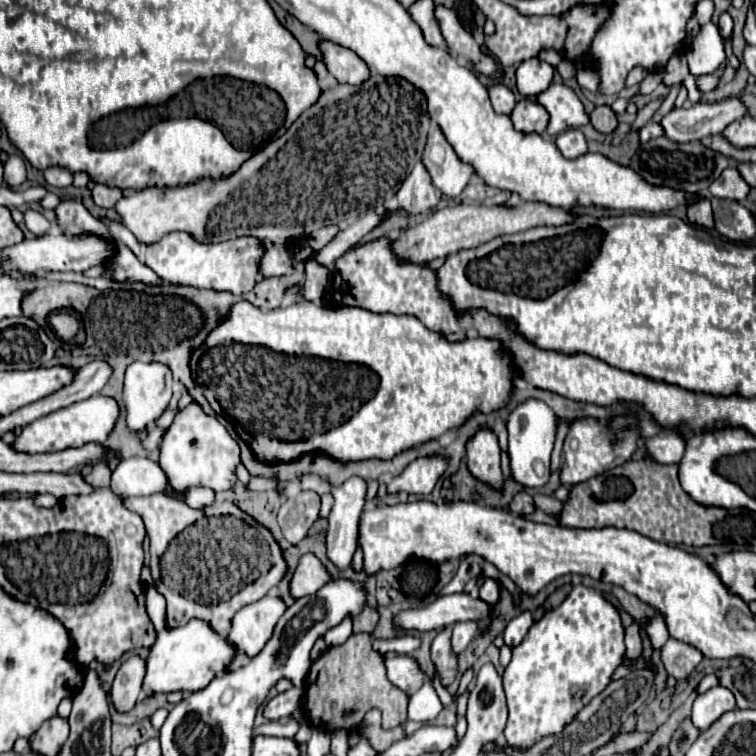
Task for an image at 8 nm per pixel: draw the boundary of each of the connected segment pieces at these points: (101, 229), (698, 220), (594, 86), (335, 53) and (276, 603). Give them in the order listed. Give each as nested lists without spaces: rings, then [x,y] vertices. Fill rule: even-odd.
[[[68,199],[64,203],[60,203],[56,207],[56,217],[58,217],[58,225],[62,231],[78,235],[78,233],[98,233],[100,237],[112,237],[108,233],[108,229],[94,219],[88,209],[74,199]]]
[[[702,199],[702,201],[698,201],[698,205],[690,205],[690,209],[686,209],[686,211],[688,211],[688,219],[694,225],[714,229],[714,213],[710,207],[710,199]]]
[[[587,70],[578,71],[576,80],[581,88],[597,92],[599,88],[599,77],[597,74]]]
[[[320,39],[318,47],[322,51],[322,61],[324,61],[326,69],[336,77],[338,83],[360,85],[362,81],[366,81],[368,67],[354,51],[340,47],[326,39]]]
[[[266,595],[256,603],[244,605],[232,621],[232,631],[228,641],[236,645],[238,653],[246,653],[250,657],[258,655],[262,647],[274,633],[278,619],[286,613],[284,599],[276,595]]]

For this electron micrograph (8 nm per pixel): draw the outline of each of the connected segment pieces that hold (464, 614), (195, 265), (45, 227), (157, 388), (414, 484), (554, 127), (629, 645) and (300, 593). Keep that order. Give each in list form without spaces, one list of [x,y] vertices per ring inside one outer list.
[[[472,593],[444,595],[424,609],[410,609],[396,615],[396,621],[404,629],[430,631],[454,625],[458,621],[484,621],[492,613],[490,605]]]
[[[174,231],[164,235],[158,243],[148,245],[144,263],[158,277],[170,283],[208,287],[242,295],[252,291],[258,281],[264,249],[266,249],[264,243],[256,237],[240,237],[236,241],[222,241],[222,243],[200,243],[198,239],[194,239],[184,231]]]
[[[28,209],[26,215],[24,215],[24,221],[26,221],[26,227],[36,233],[36,235],[46,235],[52,231],[52,225],[34,209]]]
[[[134,361],[126,369],[126,381],[124,381],[124,403],[126,403],[126,413],[128,413],[128,427],[132,431],[142,431],[142,429],[152,429],[154,419],[160,417],[168,401],[172,397],[172,373],[170,367],[158,361]]]
[[[420,457],[414,463],[406,467],[406,471],[392,479],[388,485],[390,493],[416,493],[416,495],[428,495],[438,477],[444,473],[444,461],[436,457]]]
[[[552,83],[536,99],[550,113],[550,123],[548,123],[546,133],[552,137],[562,131],[578,129],[578,127],[584,127],[590,123],[590,117],[586,115],[580,99],[568,85]]]
[[[632,623],[626,629],[626,657],[634,659],[642,653],[642,641],[640,641],[640,623]]]
[[[306,553],[300,557],[300,565],[294,571],[294,577],[290,583],[290,593],[296,599],[314,595],[328,579],[330,579],[330,573],[324,567],[324,563],[314,553]]]

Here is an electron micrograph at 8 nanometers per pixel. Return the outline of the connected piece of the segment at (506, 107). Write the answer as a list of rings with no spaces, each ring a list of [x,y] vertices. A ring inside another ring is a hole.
[[[496,83],[496,85],[488,87],[488,93],[490,93],[490,101],[492,101],[492,107],[496,113],[502,113],[502,115],[512,113],[516,99],[514,99],[514,93],[504,83]]]

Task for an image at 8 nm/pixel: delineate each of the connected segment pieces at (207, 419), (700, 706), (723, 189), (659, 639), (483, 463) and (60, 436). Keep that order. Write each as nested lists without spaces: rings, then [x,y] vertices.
[[[192,401],[180,409],[160,439],[158,465],[166,473],[170,487],[184,493],[190,487],[210,487],[216,493],[228,491],[236,485],[236,467],[240,465],[240,445],[226,431],[214,413],[208,413],[200,403]]]
[[[716,685],[714,689],[708,689],[706,693],[698,695],[692,709],[692,723],[704,731],[708,729],[722,713],[732,711],[736,707],[736,699],[730,689],[724,685]]]
[[[726,167],[722,175],[710,185],[712,197],[718,199],[732,199],[732,201],[744,201],[750,193],[750,185],[744,181],[744,177],[738,173],[736,167]]]
[[[656,613],[654,619],[648,621],[646,625],[646,633],[652,641],[652,647],[662,647],[666,641],[668,641],[668,629],[666,629],[666,623],[664,623],[664,617],[660,613]]]
[[[480,425],[478,431],[466,443],[466,463],[468,471],[482,483],[492,487],[502,487],[502,469],[500,469],[500,445],[496,433]]]
[[[94,395],[90,399],[84,399],[70,407],[58,409],[50,415],[40,417],[38,421],[26,425],[12,447],[18,451],[24,451],[24,453],[52,453],[52,451],[62,451],[68,447],[78,447],[84,443],[104,443],[108,439],[108,435],[112,433],[118,417],[120,417],[120,407],[118,407],[116,399],[104,397],[104,395]]]

